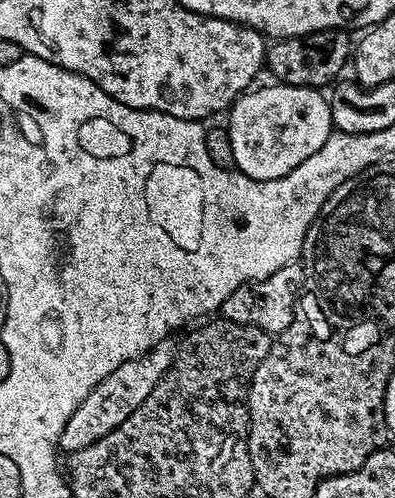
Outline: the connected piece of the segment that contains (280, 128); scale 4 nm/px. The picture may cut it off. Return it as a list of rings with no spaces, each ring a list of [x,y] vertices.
[[[272,85],[246,90],[227,111],[235,167],[256,182],[279,180],[299,168],[307,156],[315,156],[315,152],[327,144],[327,136],[335,129],[329,99],[320,89]]]

